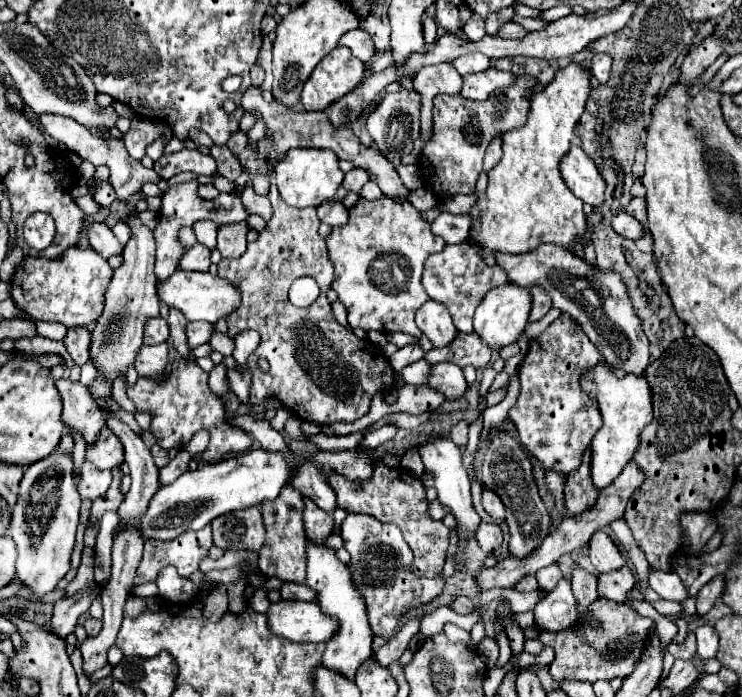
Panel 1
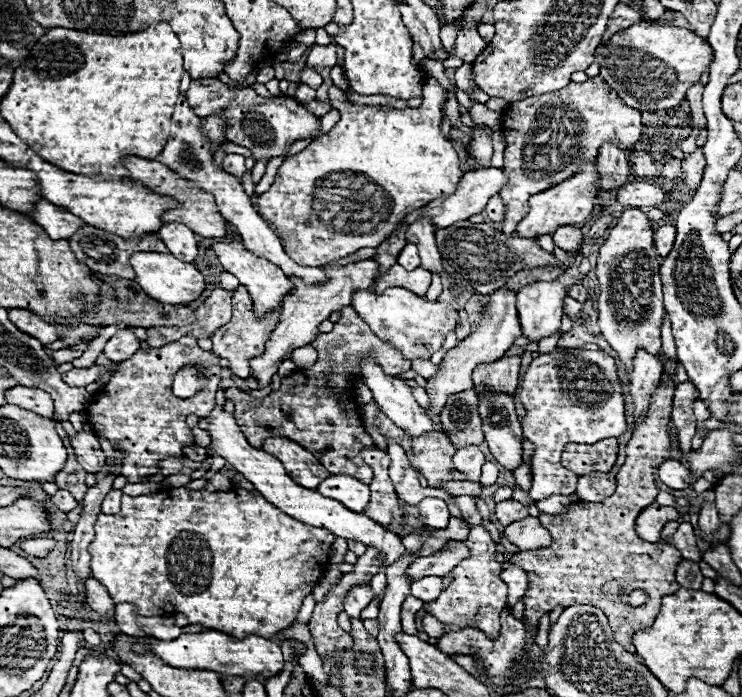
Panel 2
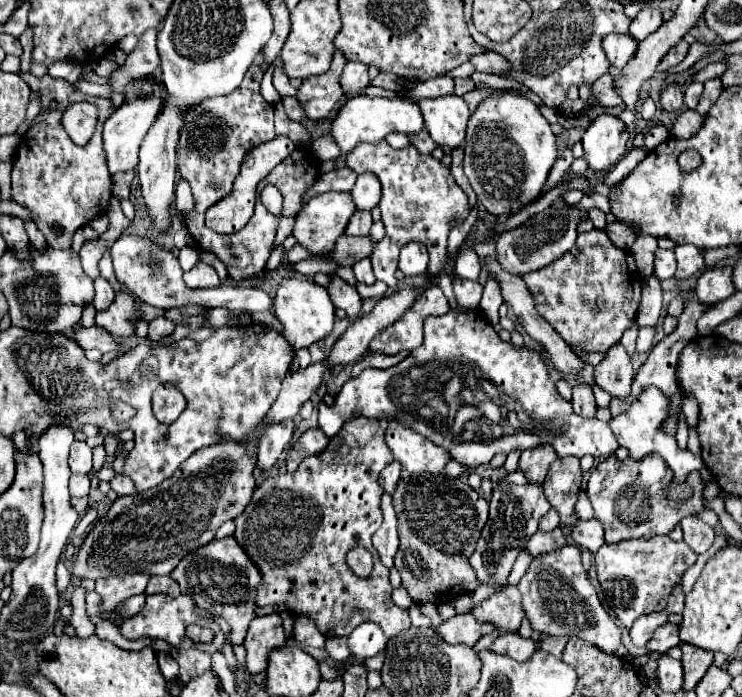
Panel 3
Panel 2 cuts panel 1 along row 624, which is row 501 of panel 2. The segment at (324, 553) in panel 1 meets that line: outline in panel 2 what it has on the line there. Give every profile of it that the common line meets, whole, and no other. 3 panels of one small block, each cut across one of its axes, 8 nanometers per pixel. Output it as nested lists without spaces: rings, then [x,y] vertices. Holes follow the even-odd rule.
[[[344,474],[322,480],[318,486],[318,492],[342,502],[344,506],[348,506],[354,512],[364,512],[370,502],[368,486],[360,480],[356,480],[352,476],[344,476]]]

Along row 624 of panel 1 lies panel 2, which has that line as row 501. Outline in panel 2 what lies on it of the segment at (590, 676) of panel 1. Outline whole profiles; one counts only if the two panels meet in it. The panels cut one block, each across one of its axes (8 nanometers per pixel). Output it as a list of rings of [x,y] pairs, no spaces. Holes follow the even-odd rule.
[[[664,352],[658,354],[664,358],[662,380],[656,386],[648,414],[634,428],[634,434],[626,446],[628,458],[616,474],[616,492],[604,502],[574,502],[562,514],[544,514],[540,512],[540,522],[552,534],[552,544],[540,550],[522,550],[510,558],[512,564],[528,572],[528,592],[522,598],[526,604],[524,624],[526,628],[538,628],[540,618],[552,612],[556,606],[568,608],[576,604],[594,604],[600,606],[610,616],[610,628],[628,652],[636,654],[632,646],[632,636],[636,630],[646,630],[660,610],[660,602],[646,602],[642,606],[628,606],[618,602],[606,602],[600,598],[600,588],[608,580],[618,580],[624,594],[632,590],[646,590],[652,600],[660,600],[666,594],[680,590],[674,572],[682,562],[682,554],[668,540],[674,532],[666,534],[666,542],[644,542],[638,538],[634,526],[638,514],[656,500],[658,488],[654,482],[654,470],[670,458],[672,434],[670,434],[670,412],[672,412],[672,394],[674,394],[674,376],[676,362],[670,360]]]

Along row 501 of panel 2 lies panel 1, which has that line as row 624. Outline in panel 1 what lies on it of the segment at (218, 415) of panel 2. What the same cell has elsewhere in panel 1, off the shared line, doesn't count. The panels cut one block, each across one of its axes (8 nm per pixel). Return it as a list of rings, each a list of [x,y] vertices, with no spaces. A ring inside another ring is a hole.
[[[280,600],[266,612],[272,634],[292,642],[326,642],[336,632],[336,620],[324,616],[316,602]]]

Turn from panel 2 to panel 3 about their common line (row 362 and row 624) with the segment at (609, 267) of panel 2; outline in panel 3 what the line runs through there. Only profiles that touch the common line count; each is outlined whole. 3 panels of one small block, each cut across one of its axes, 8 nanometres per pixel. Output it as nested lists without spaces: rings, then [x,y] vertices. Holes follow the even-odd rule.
[[[652,536],[638,540],[622,540],[618,544],[604,544],[594,554],[598,582],[606,594],[606,604],[614,610],[618,620],[630,628],[638,616],[662,612],[674,586],[684,572],[696,562],[698,554],[682,540],[674,542],[668,536]]]

